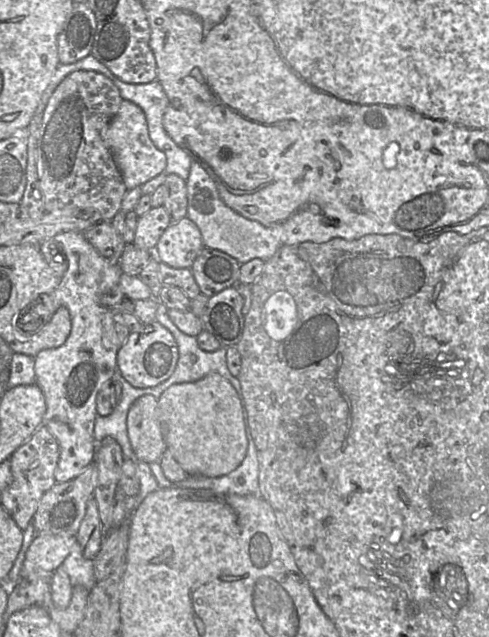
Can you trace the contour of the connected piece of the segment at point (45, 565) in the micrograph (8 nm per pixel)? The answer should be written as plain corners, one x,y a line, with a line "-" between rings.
40,535
34,538
26,553
21,579
49,578
69,556
76,536

